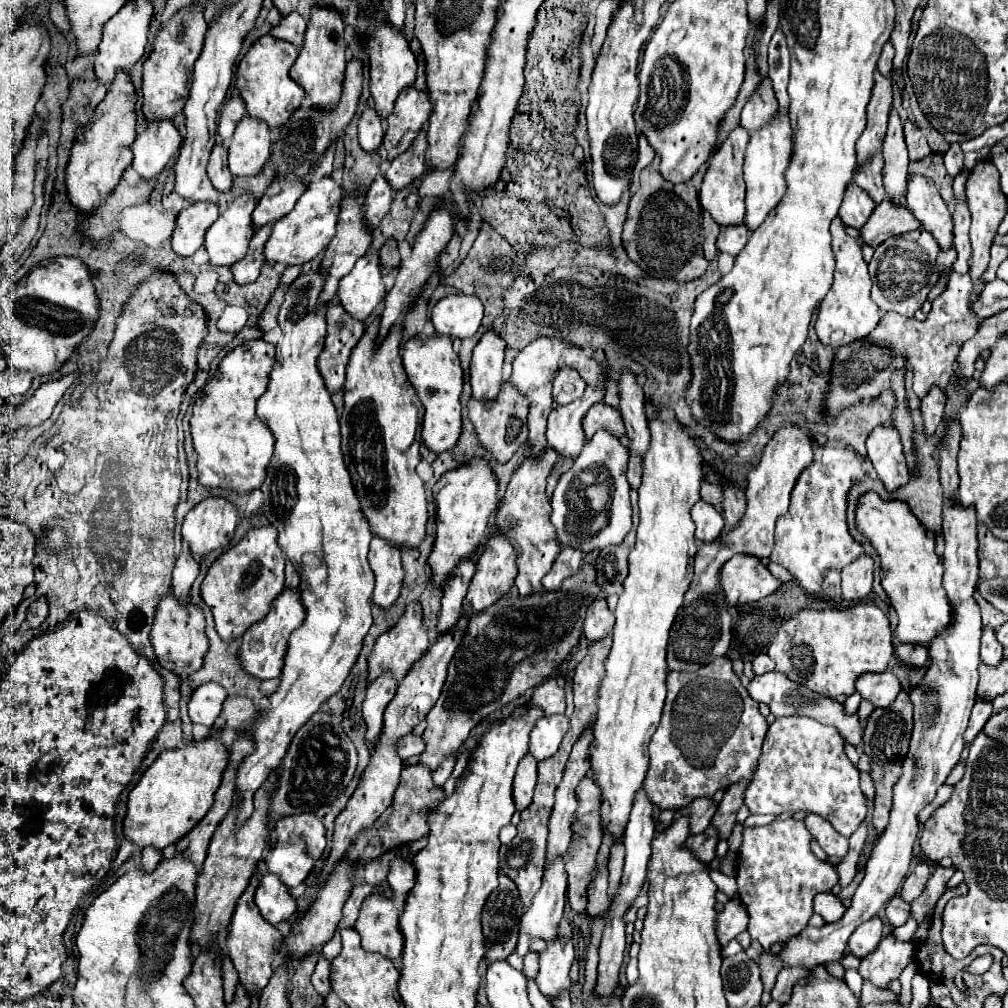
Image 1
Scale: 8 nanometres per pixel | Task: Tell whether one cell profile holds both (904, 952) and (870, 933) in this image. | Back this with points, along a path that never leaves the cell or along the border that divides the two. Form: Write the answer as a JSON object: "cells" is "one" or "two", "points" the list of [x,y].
{"cells":"two","points":[[860,959],[862,957],[865,957],[868,953],[872,953],[872,951],[876,949],[876,947],[880,944],[880,941],[883,939],[885,933]]}

